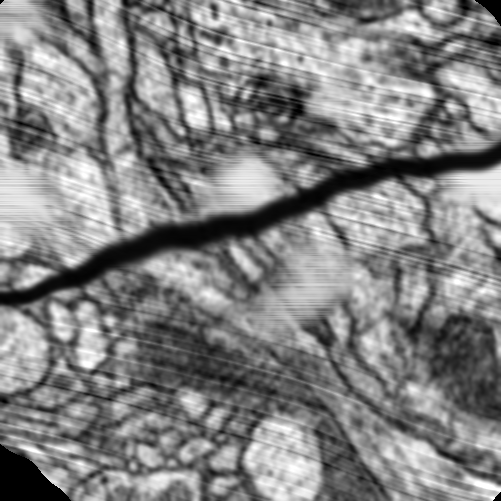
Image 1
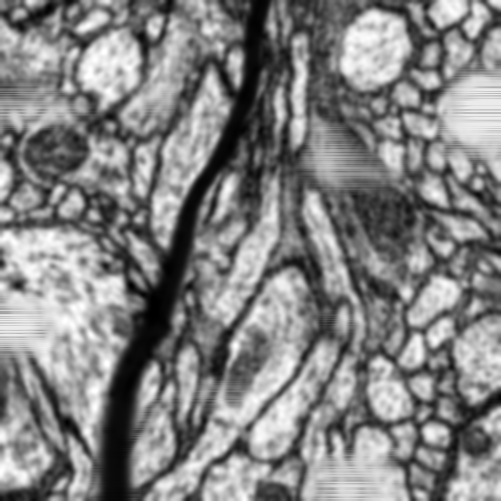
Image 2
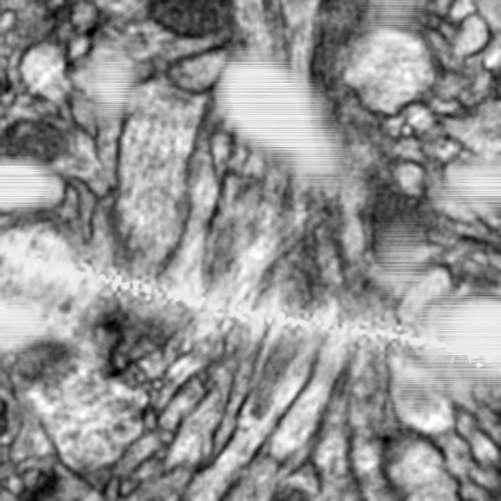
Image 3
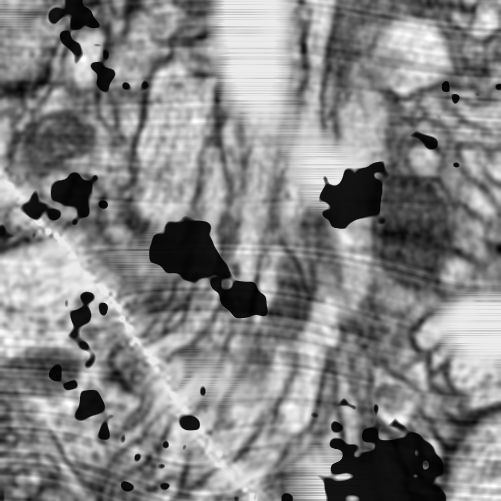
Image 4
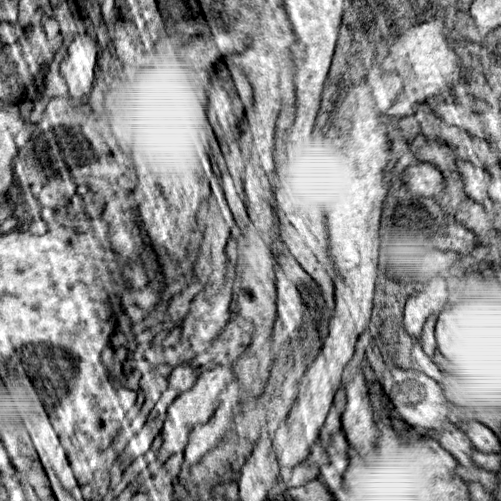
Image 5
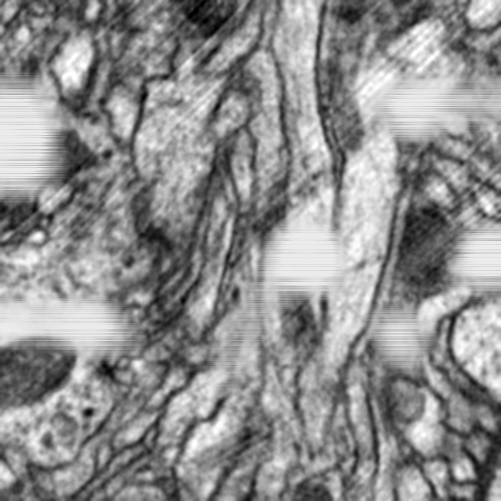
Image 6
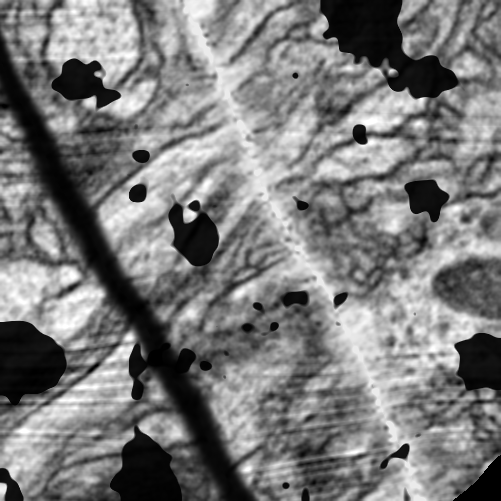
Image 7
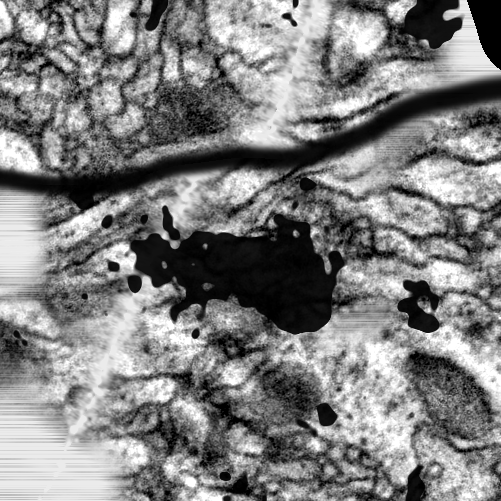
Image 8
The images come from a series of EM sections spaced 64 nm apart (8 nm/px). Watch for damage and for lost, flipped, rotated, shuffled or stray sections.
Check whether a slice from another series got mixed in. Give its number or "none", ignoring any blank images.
none

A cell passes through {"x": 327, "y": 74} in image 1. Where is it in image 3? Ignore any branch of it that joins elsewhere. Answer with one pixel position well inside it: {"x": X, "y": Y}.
{"x": 51, "y": 316}

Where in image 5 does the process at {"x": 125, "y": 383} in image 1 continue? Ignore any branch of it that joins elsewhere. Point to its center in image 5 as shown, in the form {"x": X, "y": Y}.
{"x": 464, "y": 243}

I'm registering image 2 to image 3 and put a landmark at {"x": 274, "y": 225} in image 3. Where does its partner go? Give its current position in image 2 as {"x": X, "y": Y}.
{"x": 270, "y": 210}

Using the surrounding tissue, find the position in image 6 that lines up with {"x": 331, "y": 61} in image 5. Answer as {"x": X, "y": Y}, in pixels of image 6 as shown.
{"x": 318, "y": 46}

